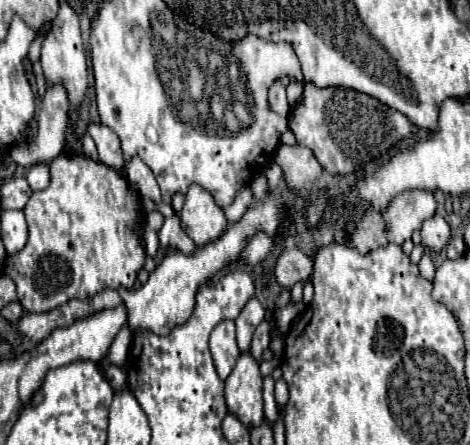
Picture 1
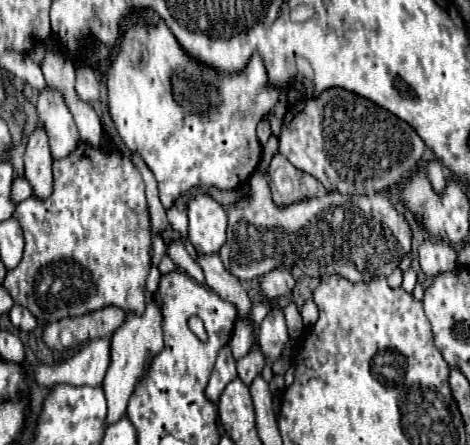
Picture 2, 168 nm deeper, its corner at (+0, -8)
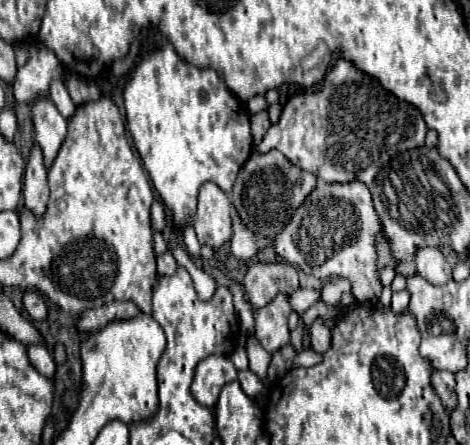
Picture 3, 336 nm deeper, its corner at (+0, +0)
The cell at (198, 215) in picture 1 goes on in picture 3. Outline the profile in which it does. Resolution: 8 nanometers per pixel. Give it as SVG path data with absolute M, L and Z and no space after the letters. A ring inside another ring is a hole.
M214 182L200 186L194 230L200 244L208 244L216 250L232 236L232 204Z

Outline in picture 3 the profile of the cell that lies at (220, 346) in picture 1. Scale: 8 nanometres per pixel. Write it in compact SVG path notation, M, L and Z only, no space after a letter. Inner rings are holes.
M208 356L198 362L192 380L192 396L206 408L212 408L220 396L220 390L236 380L236 368L228 356Z

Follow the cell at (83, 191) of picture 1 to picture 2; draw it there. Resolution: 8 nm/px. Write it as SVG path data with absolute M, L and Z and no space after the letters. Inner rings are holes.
M86 142L78 144L78 148L72 154L68 154L66 158L60 158L60 160L54 160L54 190L52 190L52 194L46 200L32 196L32 198L20 202L16 206L14 218L20 222L20 226L24 230L26 248L24 248L24 258L20 260L20 264L14 270L8 270L8 274L4 278L4 288L10 292L10 296L14 298L14 302L20 304L20 306L26 306L36 316L36 320L40 324L56 322L56 320L62 320L62 318L68 318L68 316L82 316L86 312L94 312L94 310L100 310L104 306L118 306L118 308L122 308L126 312L142 314L144 304L146 304L144 284L146 284L146 278L148 278L148 272L150 272L150 266L152 266L150 264L150 246L152 246L150 238L152 238L152 230L150 230L150 216L148 216L146 196L144 196L144 182L142 182L140 172L130 162L130 158L126 158L118 150L114 150L112 154L108 154L108 152L100 150L100 148L92 148Z

